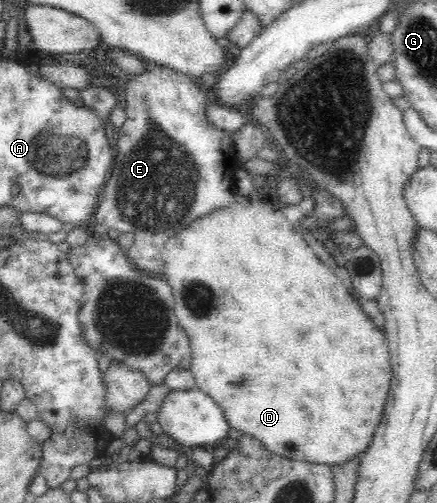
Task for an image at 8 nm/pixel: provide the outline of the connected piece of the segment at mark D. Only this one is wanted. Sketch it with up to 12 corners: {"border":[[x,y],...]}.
{"border":[[258,195],[165,241],[196,389],[268,452],[367,452],[384,331]]}

